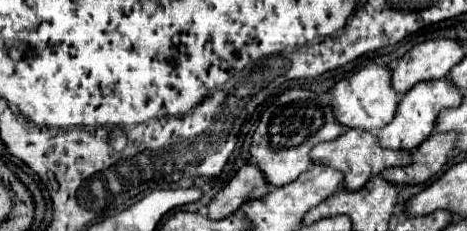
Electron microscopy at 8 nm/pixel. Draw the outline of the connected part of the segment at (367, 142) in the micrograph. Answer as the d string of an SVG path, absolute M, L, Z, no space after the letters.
M346 130L342 136L338 136L332 142L322 142L318 144L312 152L312 162L314 164L326 164L332 166L340 172L344 172L344 188L346 190L358 190L362 186L366 186L366 182L372 176L378 176L382 170L390 168L390 166L410 166L412 164L412 152L408 150L390 150L390 148L382 148L380 140L366 130Z

